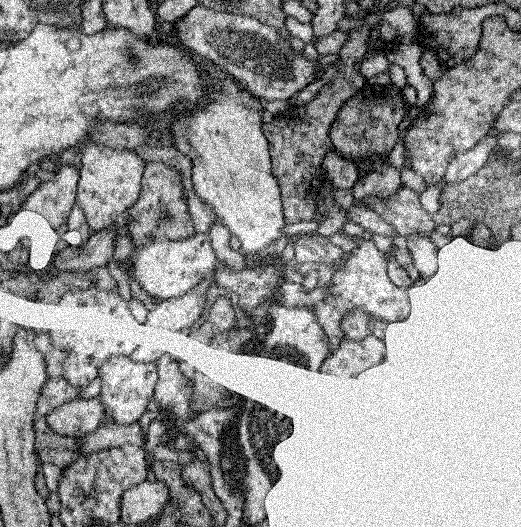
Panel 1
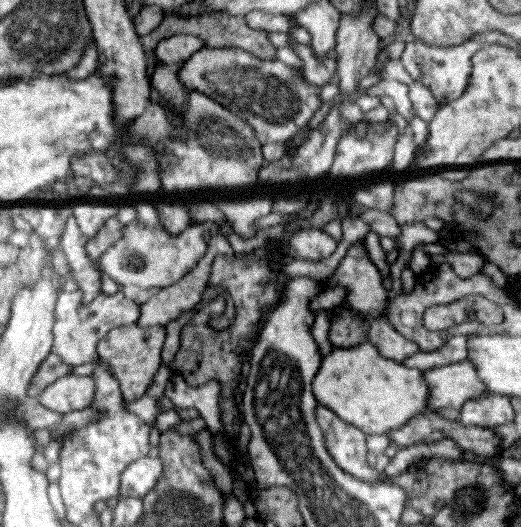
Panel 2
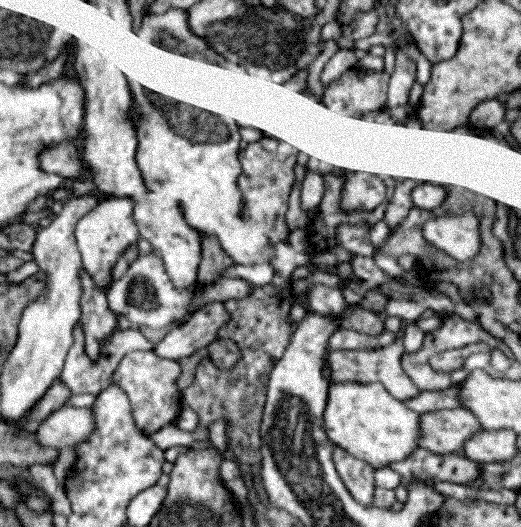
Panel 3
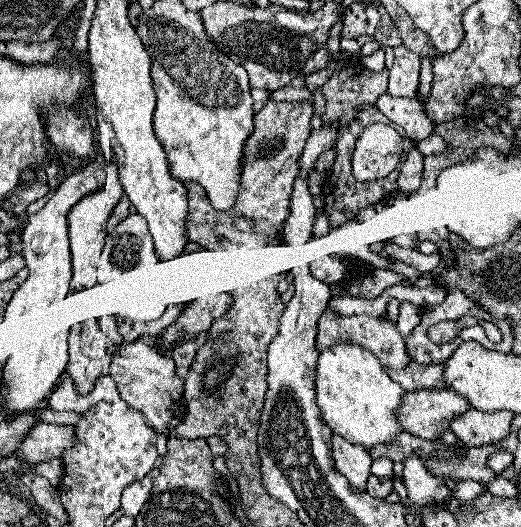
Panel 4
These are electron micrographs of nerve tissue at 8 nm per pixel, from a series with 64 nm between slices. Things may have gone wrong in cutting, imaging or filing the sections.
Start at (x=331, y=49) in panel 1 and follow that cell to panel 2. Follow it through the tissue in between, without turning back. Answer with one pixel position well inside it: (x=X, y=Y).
(x=316, y=71)

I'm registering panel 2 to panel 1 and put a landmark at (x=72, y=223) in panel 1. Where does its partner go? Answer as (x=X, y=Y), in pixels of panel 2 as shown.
(x=67, y=222)

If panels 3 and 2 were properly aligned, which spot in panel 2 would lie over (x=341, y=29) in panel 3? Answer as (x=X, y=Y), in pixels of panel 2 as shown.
(x=347, y=78)

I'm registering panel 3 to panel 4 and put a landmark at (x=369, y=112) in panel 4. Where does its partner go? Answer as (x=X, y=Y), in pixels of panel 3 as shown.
(x=368, y=113)

